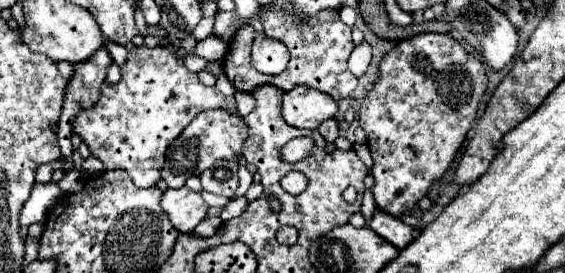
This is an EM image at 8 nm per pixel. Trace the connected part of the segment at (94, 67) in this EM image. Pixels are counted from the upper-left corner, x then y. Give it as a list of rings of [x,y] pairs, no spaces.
[[[101,46],[89,60],[73,64],[73,76],[69,78],[67,88],[65,88],[65,102],[63,102],[59,130],[57,130],[61,158],[65,160],[65,164],[63,164],[65,174],[73,170],[71,122],[79,110],[85,110],[99,100],[99,90],[101,90],[101,84],[106,80],[111,62],[113,60],[111,60],[109,52]]]

